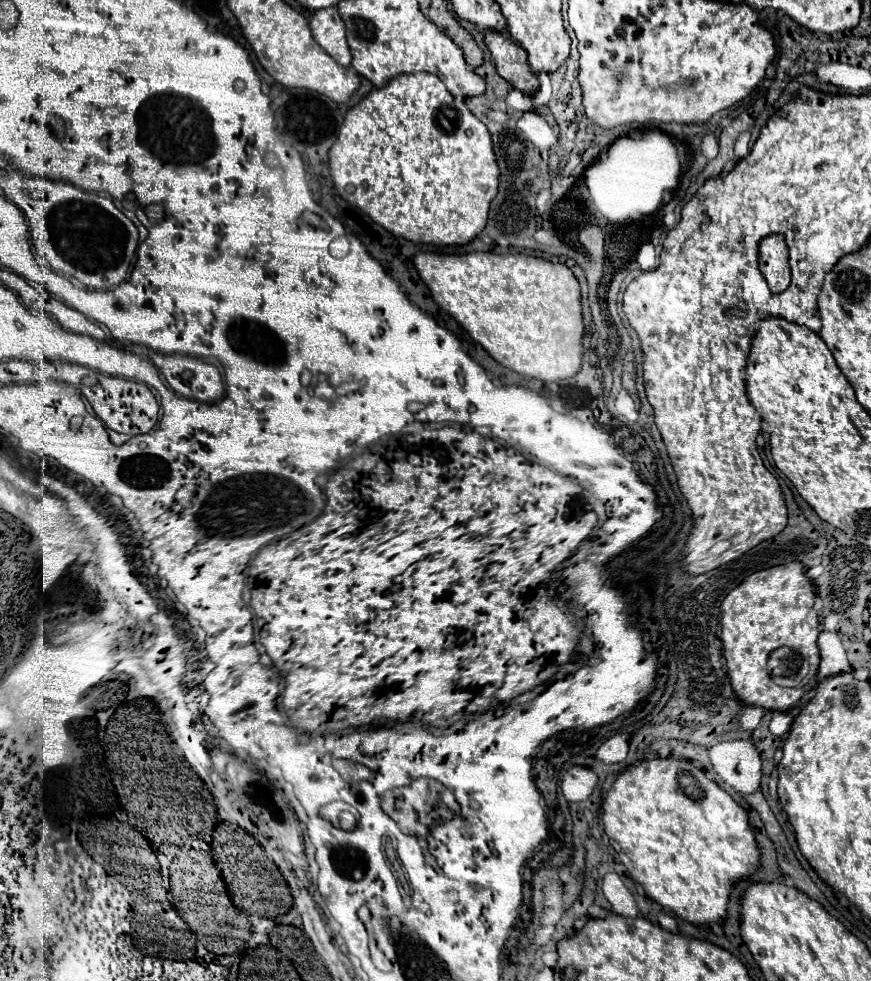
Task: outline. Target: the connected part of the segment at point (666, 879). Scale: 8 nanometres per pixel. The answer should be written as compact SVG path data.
M654 757L622 771L602 801L602 823L604 833L610 837L610 845L628 871L628 877L640 883L646 895L656 899L664 909L696 925L724 919L730 885L752 875L760 861L746 811L708 779L702 769L682 759Z

